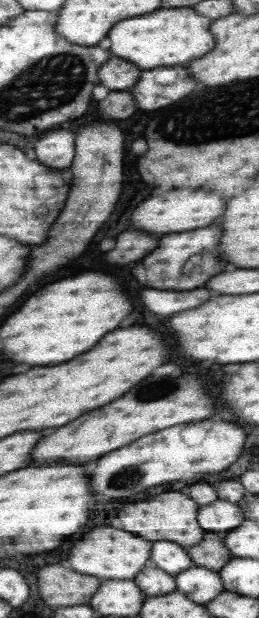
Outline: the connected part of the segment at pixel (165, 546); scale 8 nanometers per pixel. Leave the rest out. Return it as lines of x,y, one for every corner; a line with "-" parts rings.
154,541
154,549
152,553
152,565
163,568
164,571
168,571
168,575
175,576
186,568
195,565
188,555
188,551
184,551
185,547
174,543
173,541

